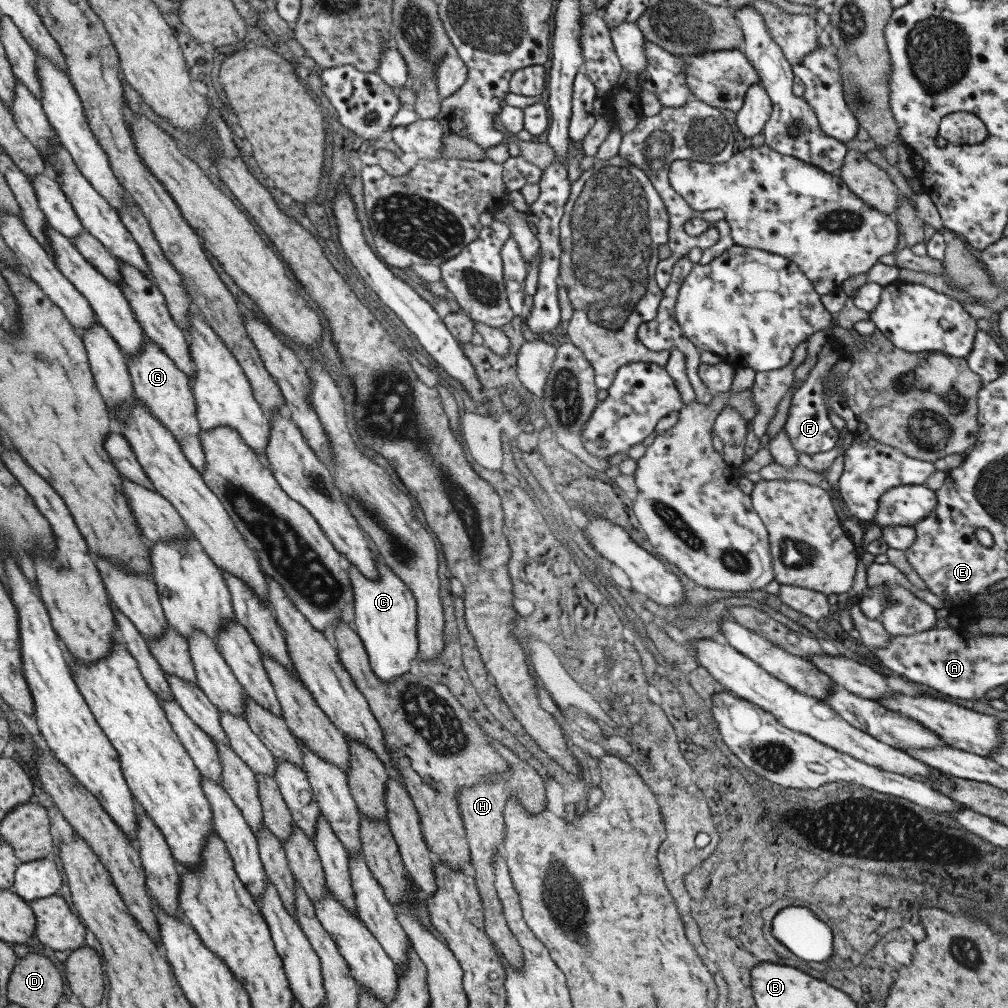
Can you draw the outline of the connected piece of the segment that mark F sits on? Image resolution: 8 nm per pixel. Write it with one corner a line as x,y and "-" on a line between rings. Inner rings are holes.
824,343
817,354
817,363
807,374
805,381
794,392
787,420
783,428
790,439
792,446
797,452
804,454
823,453
836,448
843,438
843,432
836,429
830,422
829,412
825,407
823,397
823,378
831,370
831,366
842,357
841,351
837,350
832,343

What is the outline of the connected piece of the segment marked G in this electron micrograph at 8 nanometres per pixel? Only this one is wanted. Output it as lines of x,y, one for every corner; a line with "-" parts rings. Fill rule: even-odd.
146,337
139,353
133,357
126,354
135,396
177,438
182,452
196,470
202,472
206,461
200,442
201,426
196,416
196,401
191,387
191,378
161,349
161,346

